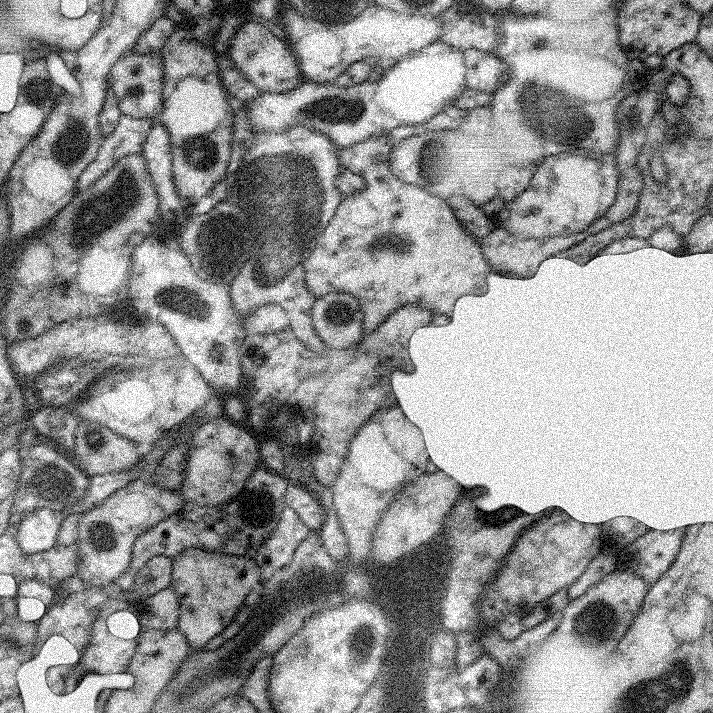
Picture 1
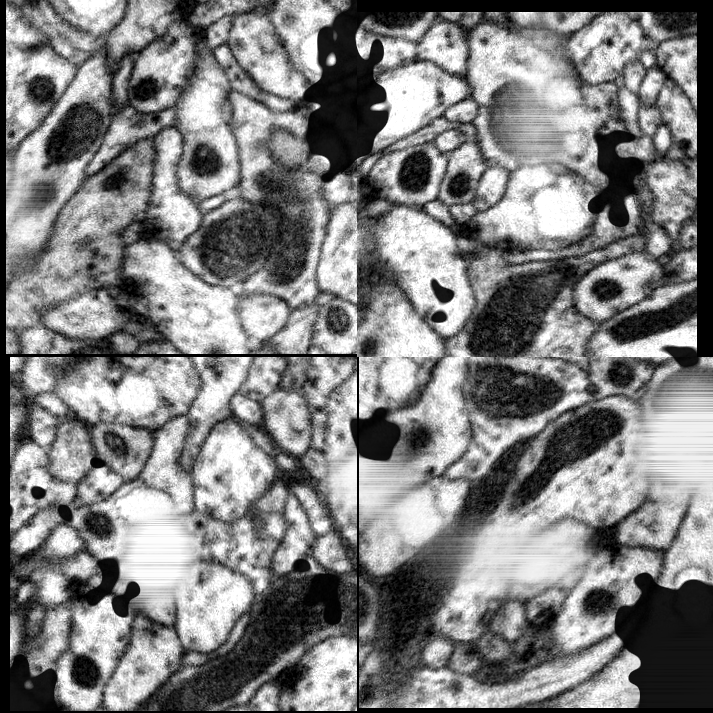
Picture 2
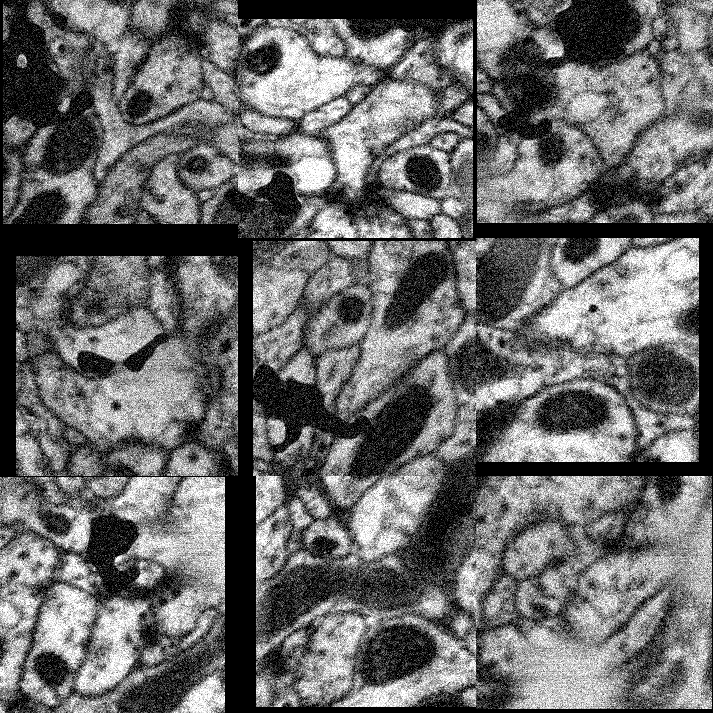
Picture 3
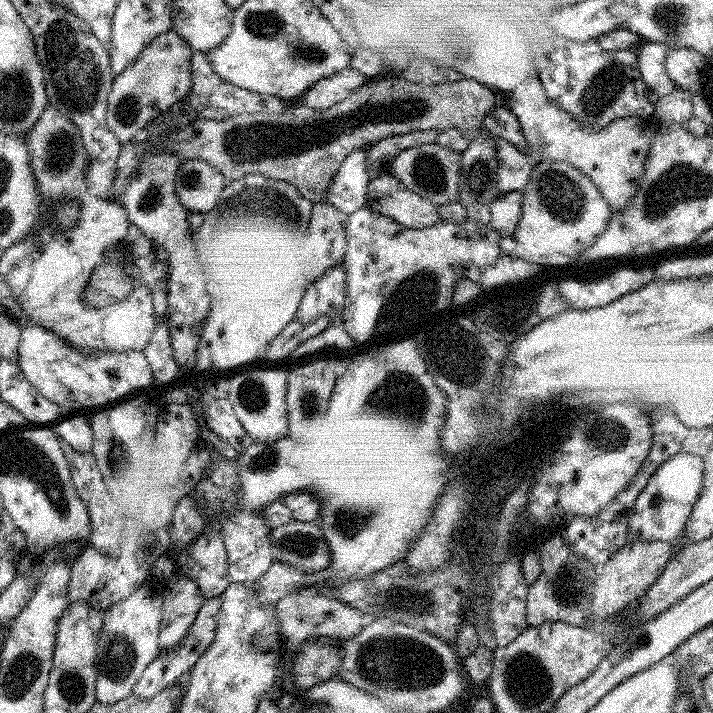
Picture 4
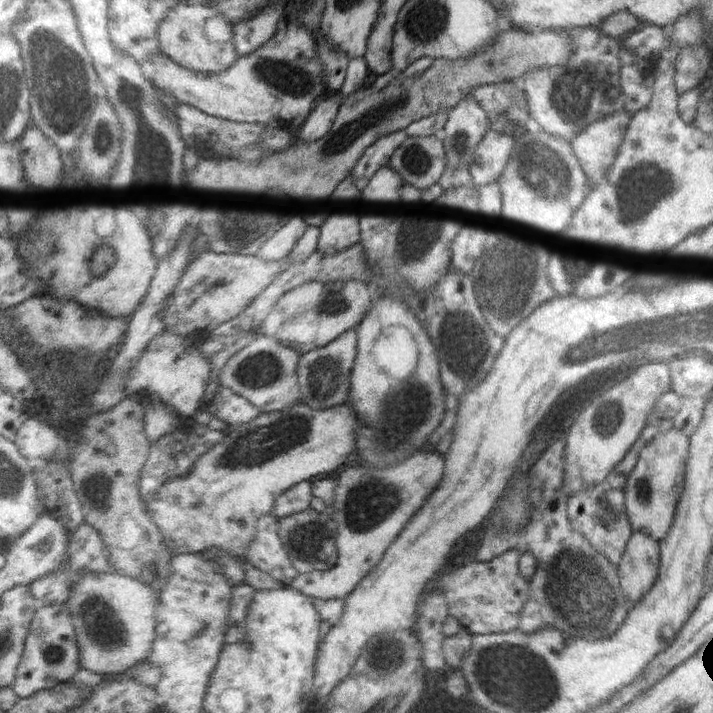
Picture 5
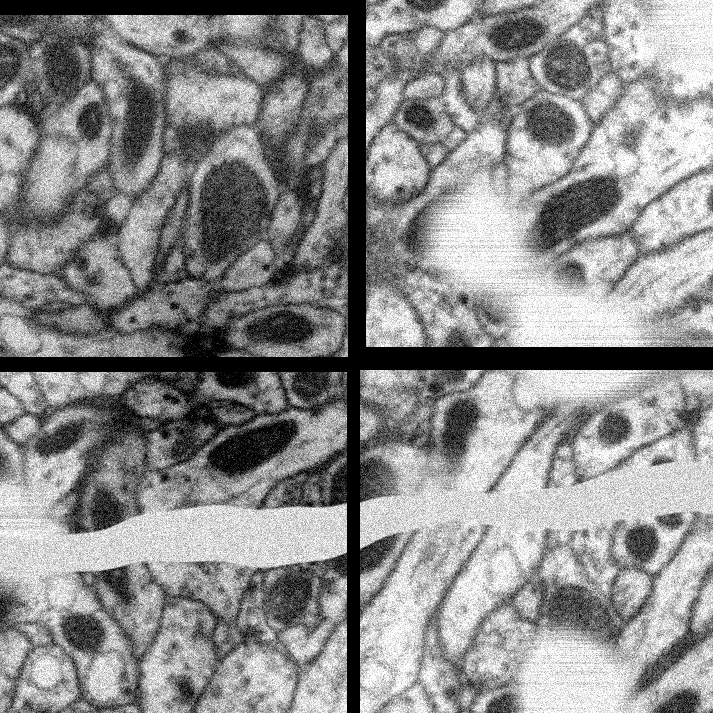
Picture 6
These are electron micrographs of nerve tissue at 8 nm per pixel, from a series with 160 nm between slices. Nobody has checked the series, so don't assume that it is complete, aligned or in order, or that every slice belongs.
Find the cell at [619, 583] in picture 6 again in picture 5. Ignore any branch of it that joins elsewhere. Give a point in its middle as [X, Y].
[640, 564]

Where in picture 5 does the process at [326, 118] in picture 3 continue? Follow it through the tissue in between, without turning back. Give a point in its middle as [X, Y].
[320, 122]

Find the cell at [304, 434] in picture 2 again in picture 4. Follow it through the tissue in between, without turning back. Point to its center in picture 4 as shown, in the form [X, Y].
[258, 393]

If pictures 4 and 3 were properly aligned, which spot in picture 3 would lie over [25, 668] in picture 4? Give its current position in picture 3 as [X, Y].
[0, 642]

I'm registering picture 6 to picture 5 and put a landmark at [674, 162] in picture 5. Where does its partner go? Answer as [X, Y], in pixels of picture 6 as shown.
[678, 105]

